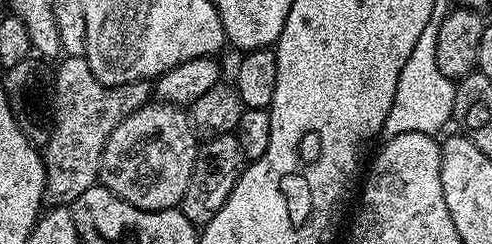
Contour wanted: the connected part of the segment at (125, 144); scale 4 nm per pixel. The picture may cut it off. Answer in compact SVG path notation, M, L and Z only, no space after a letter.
M148 101L125 117L105 141L99 183L143 211L178 208L193 173L196 150L197 136L191 126L190 114L172 103Z

